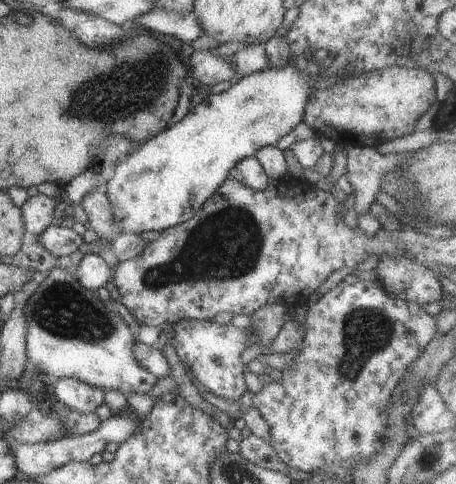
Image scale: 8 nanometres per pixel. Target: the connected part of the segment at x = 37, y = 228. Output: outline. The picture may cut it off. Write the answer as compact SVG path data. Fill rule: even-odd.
M41 193L29 197L22 207L22 218L27 234L36 238L53 222L57 200Z

